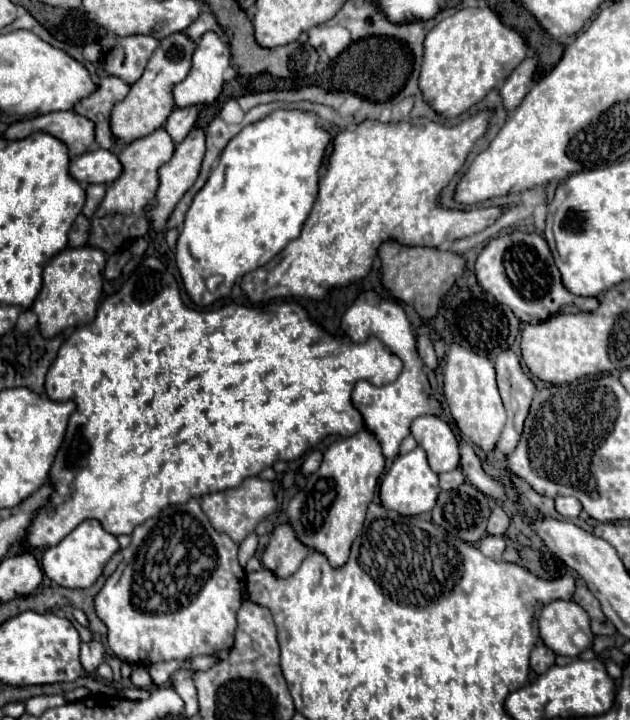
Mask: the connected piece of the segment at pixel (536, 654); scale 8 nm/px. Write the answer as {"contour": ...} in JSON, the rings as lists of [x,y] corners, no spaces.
{"contour":[[[538,643],[530,655],[530,669],[540,675],[540,673],[546,673],[552,665],[554,665],[554,659],[556,655],[542,643]]]}

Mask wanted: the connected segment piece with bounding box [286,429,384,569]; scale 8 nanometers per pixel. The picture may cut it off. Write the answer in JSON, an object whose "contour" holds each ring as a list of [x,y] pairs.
{"contour":[[[362,429],[348,439],[332,443],[324,451],[320,469],[308,475],[306,485],[288,503],[286,519],[296,533],[296,539],[302,545],[322,553],[334,569],[342,567],[348,561],[354,539],[363,530],[366,509],[374,497],[382,471],[382,449],[370,431]]]}

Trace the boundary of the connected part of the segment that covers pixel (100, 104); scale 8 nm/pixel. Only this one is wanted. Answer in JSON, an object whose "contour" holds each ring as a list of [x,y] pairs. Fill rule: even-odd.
{"contour":[[[102,77],[94,89],[94,93],[90,93],[88,97],[80,99],[72,111],[80,113],[82,117],[88,117],[90,121],[94,121],[96,125],[96,137],[94,141],[102,147],[102,149],[114,149],[114,137],[110,133],[110,109],[122,101],[128,95],[130,87],[118,79],[118,77]]]}

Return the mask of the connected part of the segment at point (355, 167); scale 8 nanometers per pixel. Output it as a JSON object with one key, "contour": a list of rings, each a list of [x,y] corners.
{"contour":[[[482,111],[462,121],[456,127],[444,127],[440,123],[428,121],[424,117],[390,123],[384,125],[380,121],[362,121],[354,131],[340,131],[332,143],[332,155],[328,159],[328,167],[324,177],[320,179],[318,199],[302,227],[300,237],[290,241],[286,249],[276,255],[264,267],[244,275],[242,291],[254,305],[262,305],[270,299],[290,299],[304,297],[320,301],[334,287],[348,287],[358,279],[366,277],[372,267],[372,259],[378,253],[378,247],[384,241],[398,241],[400,245],[416,247],[438,247],[444,241],[456,241],[462,237],[470,237],[484,227],[488,227],[498,215],[500,209],[470,209],[470,211],[452,211],[442,209],[436,199],[438,193],[450,183],[450,179],[460,171],[466,161],[474,141],[478,141],[486,133],[486,125],[492,117],[492,111]]]}

